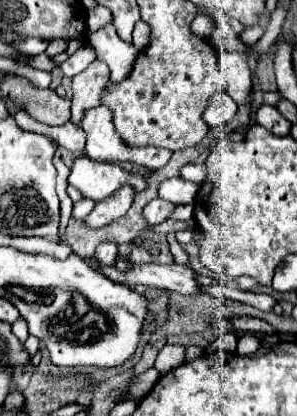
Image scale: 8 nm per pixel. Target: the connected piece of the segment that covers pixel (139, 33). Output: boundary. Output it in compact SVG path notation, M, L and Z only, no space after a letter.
M139 19L135 23L135 29L133 29L133 45L141 51L149 41L149 25L145 25L143 20Z

